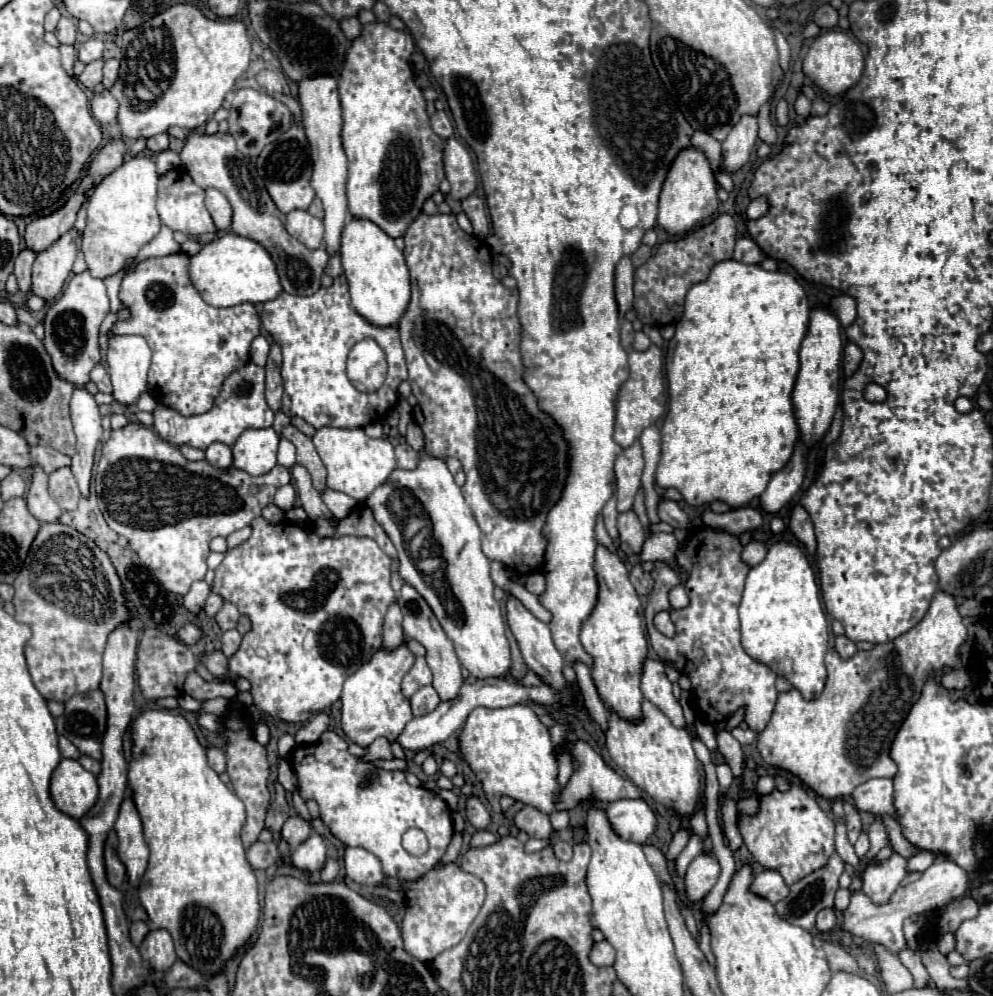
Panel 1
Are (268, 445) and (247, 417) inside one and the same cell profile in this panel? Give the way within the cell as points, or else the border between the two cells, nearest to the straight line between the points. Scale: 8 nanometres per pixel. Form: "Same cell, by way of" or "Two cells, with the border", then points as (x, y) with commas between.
Two cells, with the border (232, 447), (238, 441), (240, 434), (242, 434), (244, 430), (272, 427)

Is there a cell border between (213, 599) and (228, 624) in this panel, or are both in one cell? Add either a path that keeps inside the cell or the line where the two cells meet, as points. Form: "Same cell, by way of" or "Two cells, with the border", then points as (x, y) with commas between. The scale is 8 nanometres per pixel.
Two cells, with the border (215, 617), (216, 614), (222, 609), (222, 606), (224, 606), (224, 604), (227, 601)

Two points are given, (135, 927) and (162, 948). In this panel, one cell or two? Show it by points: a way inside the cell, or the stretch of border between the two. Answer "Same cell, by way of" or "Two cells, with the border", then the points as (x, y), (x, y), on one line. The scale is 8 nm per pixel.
Two cells, with the border (138, 947), (140, 947), (140, 944), (144, 941), (144, 938), (148, 935), (148, 932), (151, 929)

